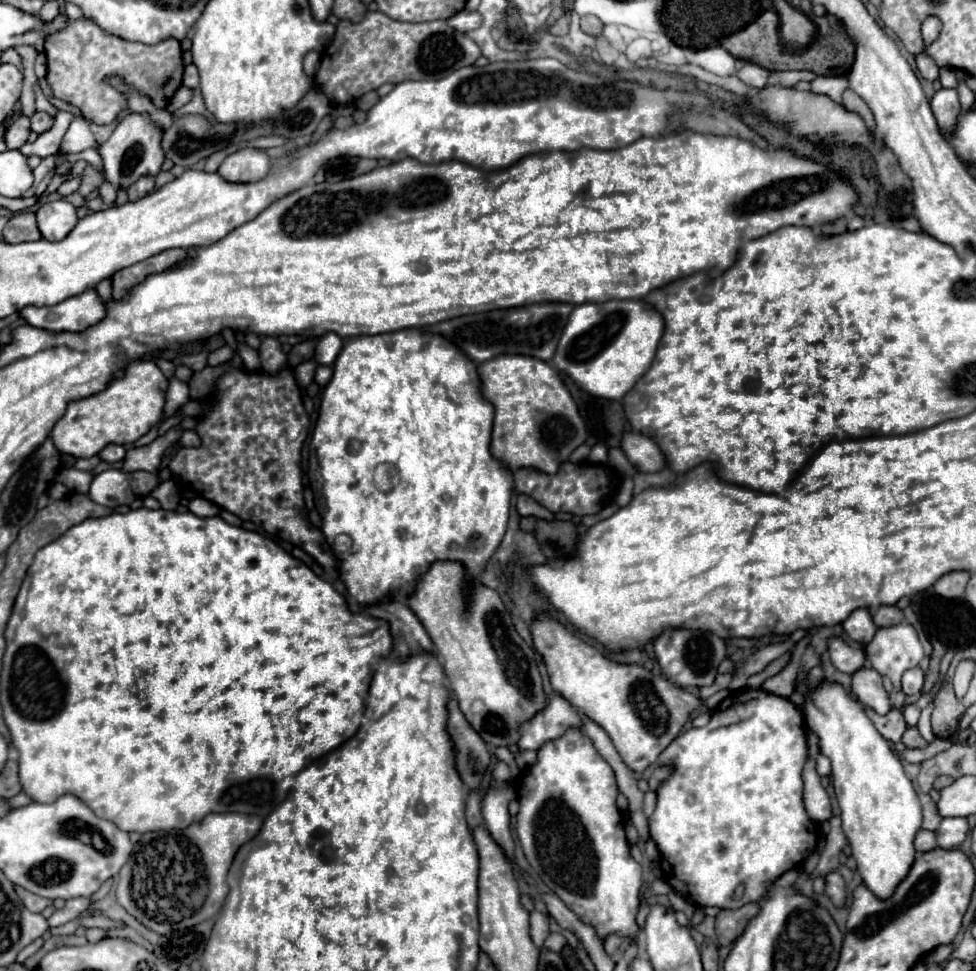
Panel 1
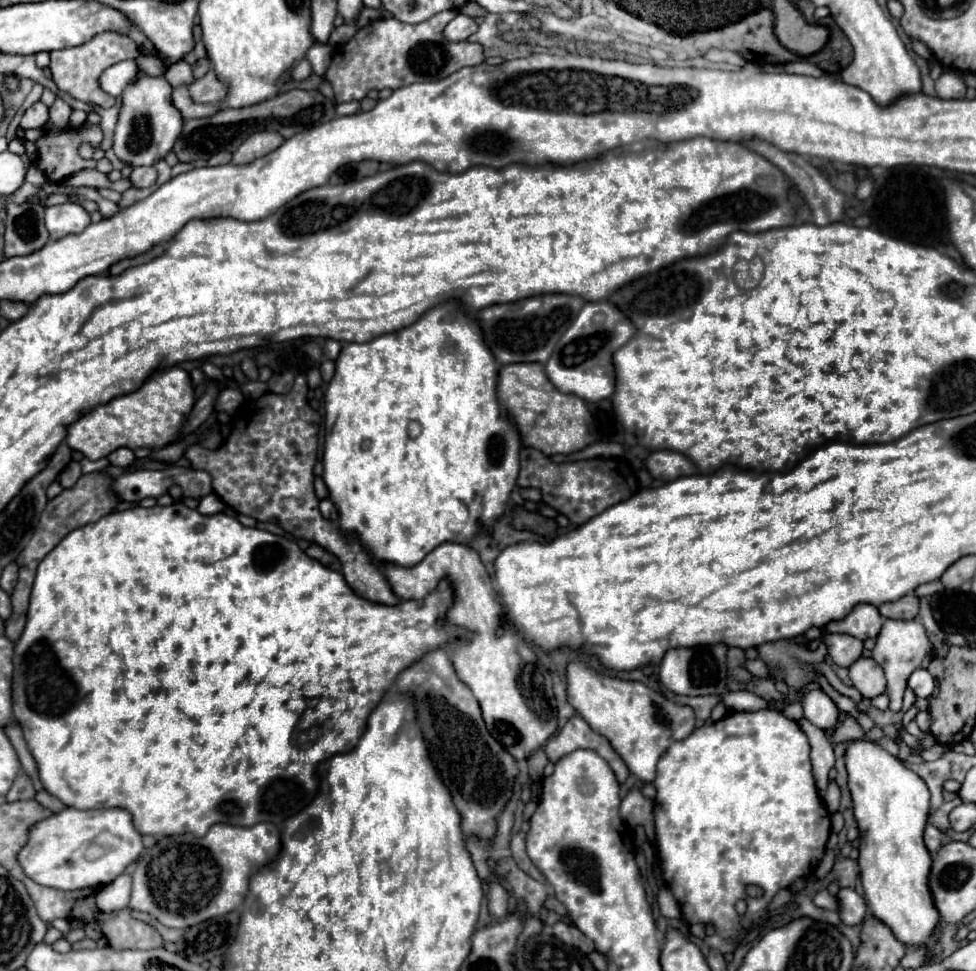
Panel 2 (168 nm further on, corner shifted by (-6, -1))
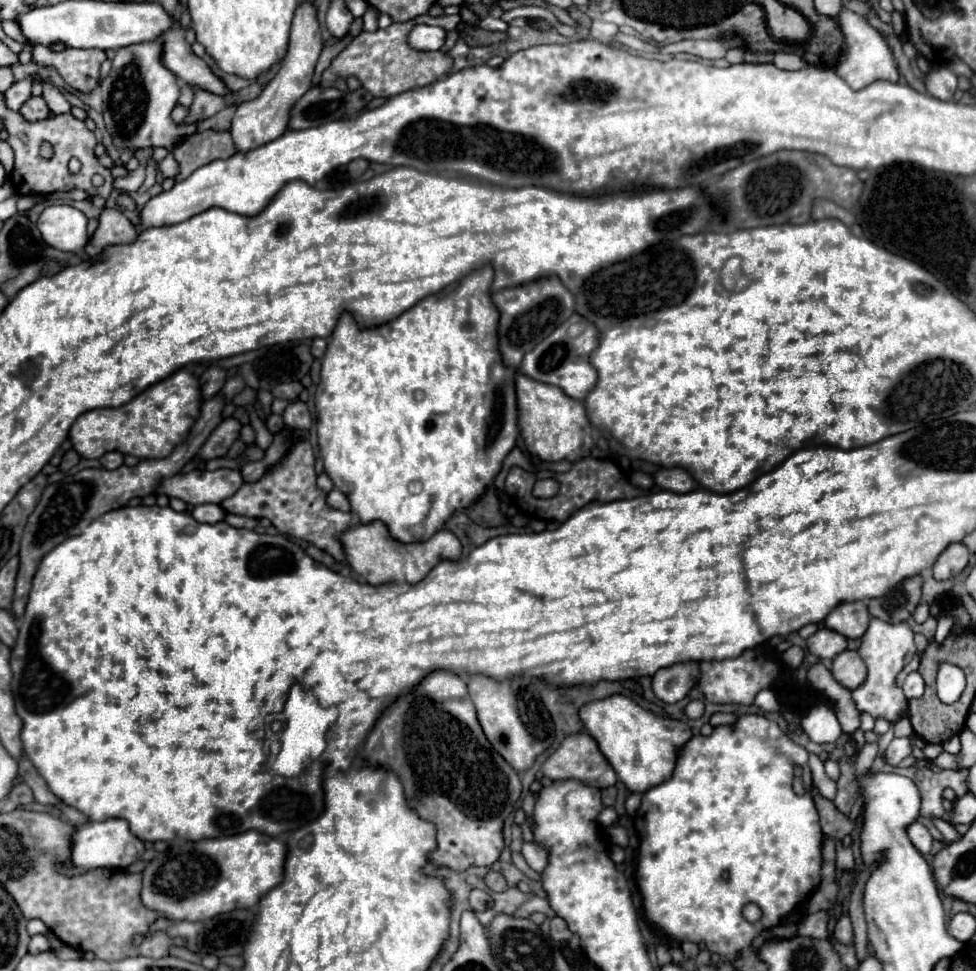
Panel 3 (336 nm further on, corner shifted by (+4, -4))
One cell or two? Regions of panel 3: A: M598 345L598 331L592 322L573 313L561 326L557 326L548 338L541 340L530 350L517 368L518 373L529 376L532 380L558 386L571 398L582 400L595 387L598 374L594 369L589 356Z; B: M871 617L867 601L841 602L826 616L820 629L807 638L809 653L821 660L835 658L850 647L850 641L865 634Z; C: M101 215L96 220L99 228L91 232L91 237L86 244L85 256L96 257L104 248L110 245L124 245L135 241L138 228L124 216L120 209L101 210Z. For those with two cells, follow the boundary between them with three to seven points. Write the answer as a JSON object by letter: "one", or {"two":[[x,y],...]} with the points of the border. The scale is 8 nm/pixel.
{"A":"one","B":{"two":[[822,625],[841,633],[849,641]]},"C":"one"}

